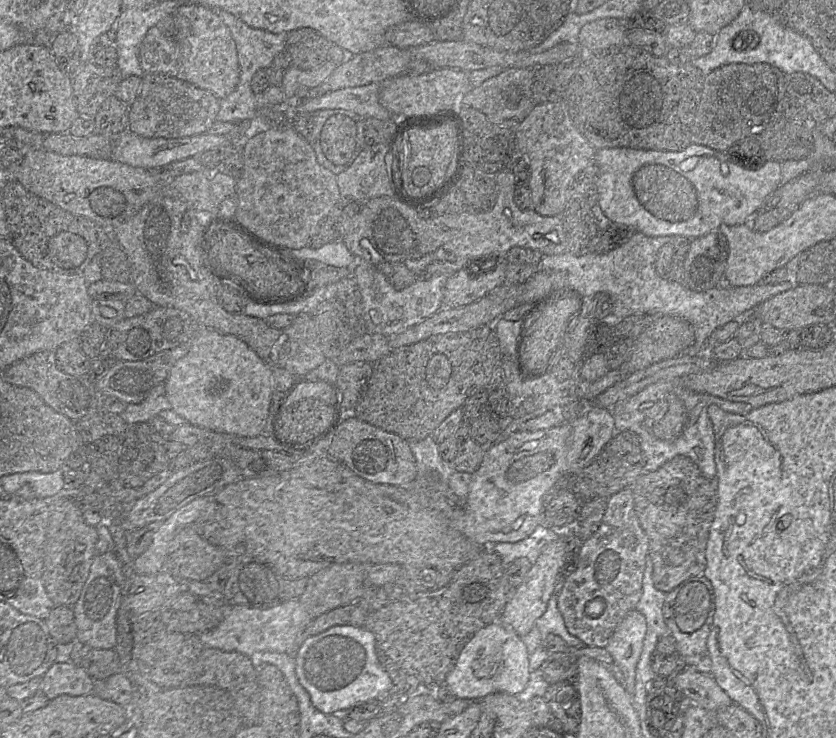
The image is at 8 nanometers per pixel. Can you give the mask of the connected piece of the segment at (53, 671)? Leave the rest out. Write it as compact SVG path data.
M56 662L42 677L41 692L50 701L59 696L82 696L94 692L94 680L75 663Z

